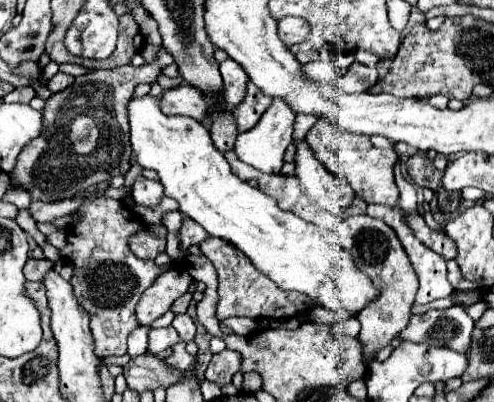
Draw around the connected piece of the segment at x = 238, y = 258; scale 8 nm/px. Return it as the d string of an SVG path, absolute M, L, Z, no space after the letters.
M208 236L204 242L200 242L200 250L210 262L214 264L218 272L218 294L220 302L216 308L218 320L230 318L230 316L246 316L246 318L272 318L272 320L288 320L296 314L306 312L314 302L308 296L302 296L300 292L284 292L280 290L270 278L260 276L260 272L246 260L244 252L238 252L232 244L226 244L222 238Z

